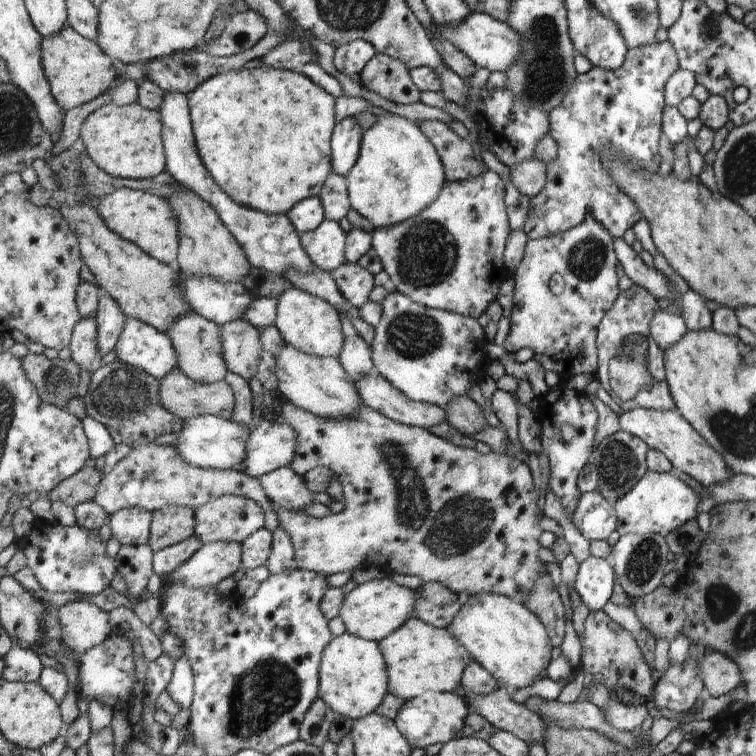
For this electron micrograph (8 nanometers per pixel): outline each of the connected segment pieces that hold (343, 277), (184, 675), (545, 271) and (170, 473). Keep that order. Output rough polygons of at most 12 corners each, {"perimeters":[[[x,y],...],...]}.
{"perimeters":[[[346,263],[330,273],[340,294],[357,309],[369,301],[374,276]],[[188,655],[176,663],[167,691],[180,708],[190,712],[196,674]],[[593,216],[528,239],[503,347],[597,378],[618,290]],[[150,443],[108,472],[96,498],[111,516],[257,501],[278,529],[259,477],[190,464]]]}

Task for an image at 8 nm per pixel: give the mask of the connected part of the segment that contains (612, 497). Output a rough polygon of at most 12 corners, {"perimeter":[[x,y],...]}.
{"perimeter":[[626,431],[603,438],[589,462],[611,505],[646,474],[649,446]]}

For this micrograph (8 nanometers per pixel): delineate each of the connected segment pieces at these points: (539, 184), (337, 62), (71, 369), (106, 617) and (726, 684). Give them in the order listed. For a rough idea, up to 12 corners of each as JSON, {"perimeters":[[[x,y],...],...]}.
{"perimeters":[[[534,158],[511,168],[511,180],[531,199],[547,181],[547,164]],[[364,39],[336,47],[333,63],[359,75],[376,54]],[[28,354],[23,364],[46,403],[66,409],[84,370]],[[88,601],[61,607],[60,639],[83,655],[117,628]],[[708,652],[699,663],[707,694],[741,684],[738,664]]]}

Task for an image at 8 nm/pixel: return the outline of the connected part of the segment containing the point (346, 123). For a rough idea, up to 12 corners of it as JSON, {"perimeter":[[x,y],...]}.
{"perimeter":[[354,117],[333,134],[333,171],[347,176],[356,166],[362,130]]}

